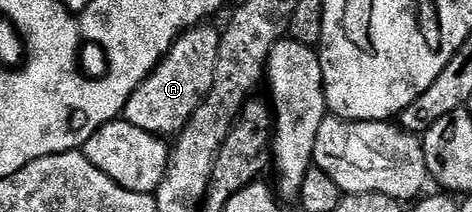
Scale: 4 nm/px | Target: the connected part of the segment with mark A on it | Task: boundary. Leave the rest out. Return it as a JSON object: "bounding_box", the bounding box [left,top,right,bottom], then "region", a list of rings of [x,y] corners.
{"bounding_box":[121,24,221,136],"region":[[[199,24],[182,31],[179,38],[170,45],[170,51],[162,57],[157,68],[143,80],[132,92],[126,107],[122,109],[121,117],[131,122],[136,128],[144,128],[144,132],[157,134],[159,136],[177,135],[186,126],[186,122],[197,110],[209,94],[215,73],[216,56],[219,55],[221,33],[219,27],[210,26],[214,24]]]}

